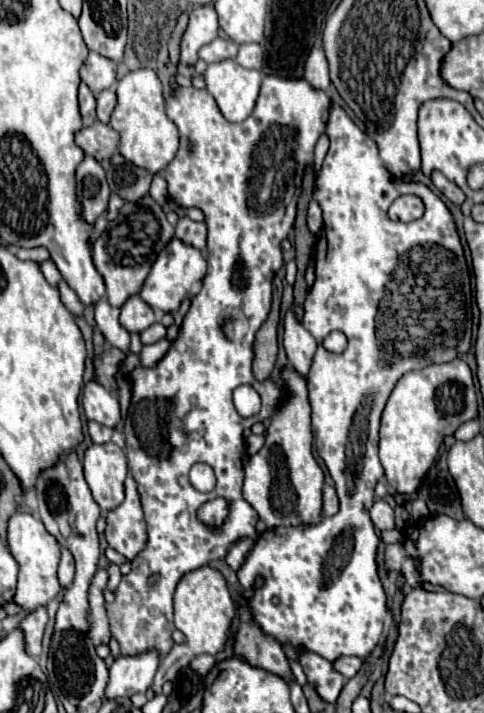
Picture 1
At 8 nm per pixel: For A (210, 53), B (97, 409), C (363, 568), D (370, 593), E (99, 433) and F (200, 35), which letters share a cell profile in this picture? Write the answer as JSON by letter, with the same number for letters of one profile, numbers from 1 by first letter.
{"A":1,"B":2,"C":3,"D":3,"E":4,"F":5}

